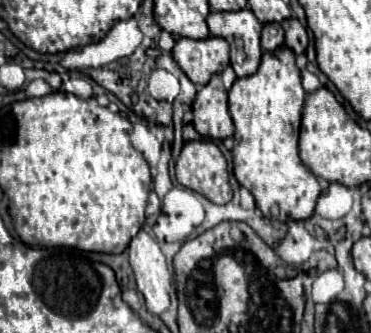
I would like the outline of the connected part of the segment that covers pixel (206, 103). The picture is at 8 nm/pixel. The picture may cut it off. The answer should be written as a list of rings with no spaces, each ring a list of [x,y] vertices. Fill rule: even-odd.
[[[221,73],[199,89],[193,101],[193,125],[205,139],[225,139],[233,135],[233,121],[229,115],[228,91]]]

